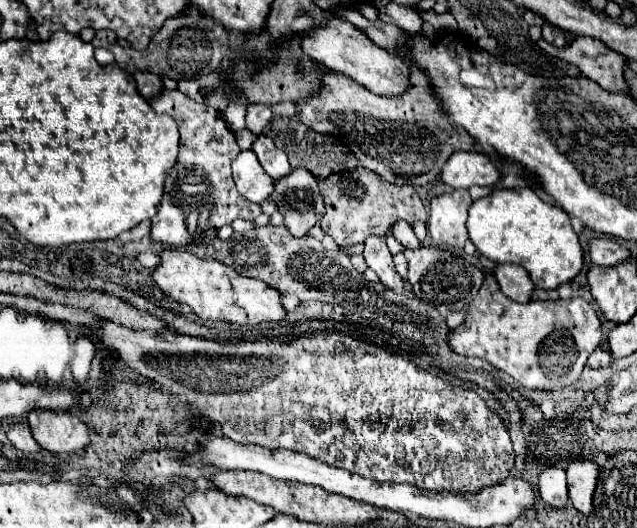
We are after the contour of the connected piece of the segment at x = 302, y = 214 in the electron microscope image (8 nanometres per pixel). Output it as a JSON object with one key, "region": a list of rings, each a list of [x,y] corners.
{"region":[[[293,169],[275,181],[271,197],[285,215],[285,225],[295,237],[303,237],[325,213],[325,201],[319,193],[317,179],[305,169]]]}

